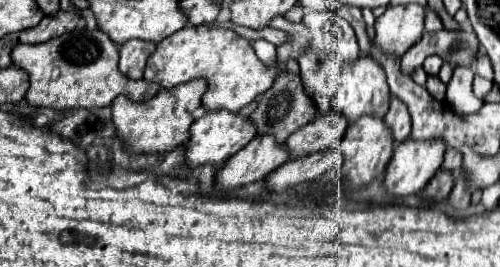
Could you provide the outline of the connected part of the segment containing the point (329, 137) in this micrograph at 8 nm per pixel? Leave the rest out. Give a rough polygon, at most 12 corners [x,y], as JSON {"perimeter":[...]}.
{"perimeter":[[330,110],[290,134],[292,160],[334,148],[346,118]]}

